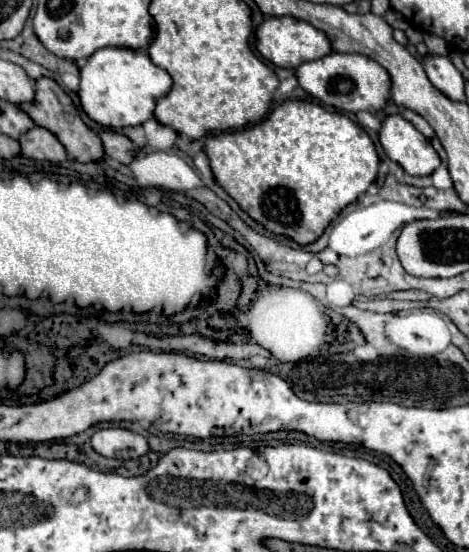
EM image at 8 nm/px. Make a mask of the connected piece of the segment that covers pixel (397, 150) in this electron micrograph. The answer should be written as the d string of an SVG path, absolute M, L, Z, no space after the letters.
M387 116L379 130L379 140L387 156L401 164L403 170L411 176L429 176L441 166L441 158L411 122L403 116Z

